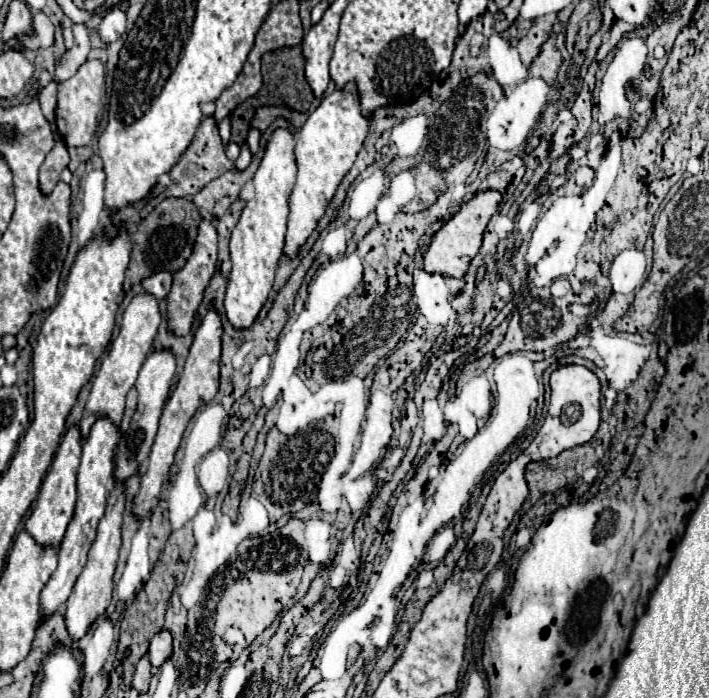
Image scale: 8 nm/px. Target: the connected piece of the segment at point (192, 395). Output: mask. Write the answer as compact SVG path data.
M208 308L208 312L204 314L204 318L202 318L202 322L200 322L200 326L198 326L198 330L194 334L194 342L190 346L184 370L182 370L180 380L178 380L178 386L172 392L170 400L166 402L162 418L160 418L160 428L158 428L158 434L156 434L156 440L154 440L154 446L152 446L146 470L142 474L140 492L134 498L134 512L140 514L140 516L148 516L148 512L152 512L154 504L158 504L158 496L160 496L162 484L164 484L164 480L168 476L170 464L174 462L174 454L176 454L176 450L180 446L182 434L184 434L190 418L194 416L194 412L202 404L210 402L216 396L216 392L218 392L222 334L224 334L224 330L222 330L222 318L220 318L220 314L214 308Z

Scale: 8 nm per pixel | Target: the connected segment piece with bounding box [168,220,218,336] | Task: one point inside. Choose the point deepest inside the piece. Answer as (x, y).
(185, 296)

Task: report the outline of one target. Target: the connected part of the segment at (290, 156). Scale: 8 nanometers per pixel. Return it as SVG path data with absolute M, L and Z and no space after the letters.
M276 128L266 142L264 158L260 168L256 170L254 182L254 198L246 202L242 216L236 224L236 230L230 238L230 258L232 258L232 276L226 288L224 308L226 316L234 328L248 328L264 302L268 300L274 272L278 268L282 250L284 250L284 236L286 236L286 222L288 222L288 196L292 192L296 180L296 138L288 128Z

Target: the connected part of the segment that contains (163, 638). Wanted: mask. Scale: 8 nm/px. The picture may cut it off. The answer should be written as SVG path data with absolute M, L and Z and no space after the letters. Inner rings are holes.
M160 630L160 632L152 638L152 642L150 642L148 658L150 658L152 666L158 668L158 666L162 666L162 662L164 662L166 658L170 658L170 654L172 654L172 636L170 636L168 630Z

